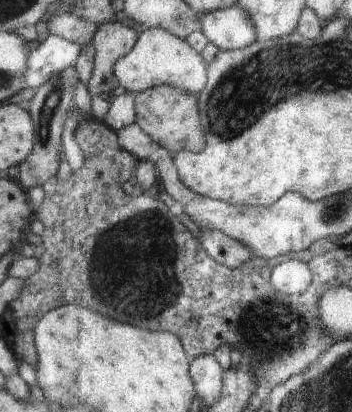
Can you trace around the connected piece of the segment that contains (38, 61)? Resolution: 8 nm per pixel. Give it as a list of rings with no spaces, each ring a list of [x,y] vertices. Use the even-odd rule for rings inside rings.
[[[47,34],[30,51],[25,72],[26,89],[39,87],[65,68],[75,66],[79,54],[87,45],[85,42],[75,43],[55,34]]]

